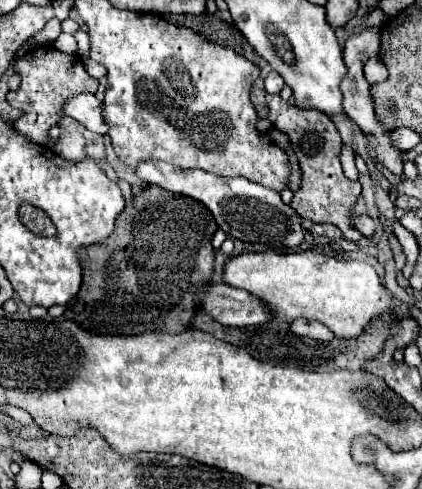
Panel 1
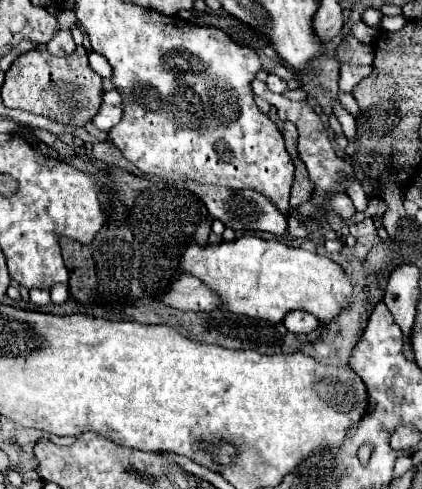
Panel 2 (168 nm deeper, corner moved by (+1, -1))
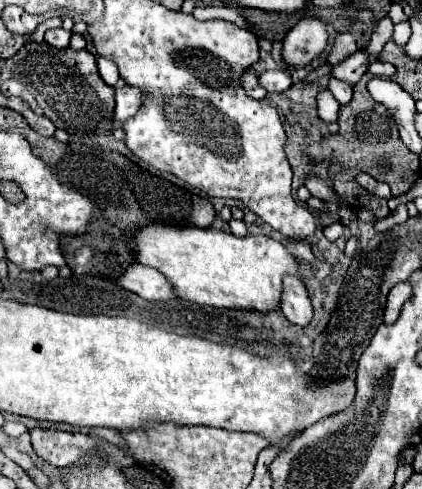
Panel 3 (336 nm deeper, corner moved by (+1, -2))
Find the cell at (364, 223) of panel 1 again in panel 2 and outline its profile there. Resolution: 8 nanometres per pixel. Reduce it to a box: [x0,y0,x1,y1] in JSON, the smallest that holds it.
[327,193,355,219]

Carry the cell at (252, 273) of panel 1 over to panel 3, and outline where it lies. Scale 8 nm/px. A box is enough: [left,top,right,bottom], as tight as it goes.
[131,226,317,312]

